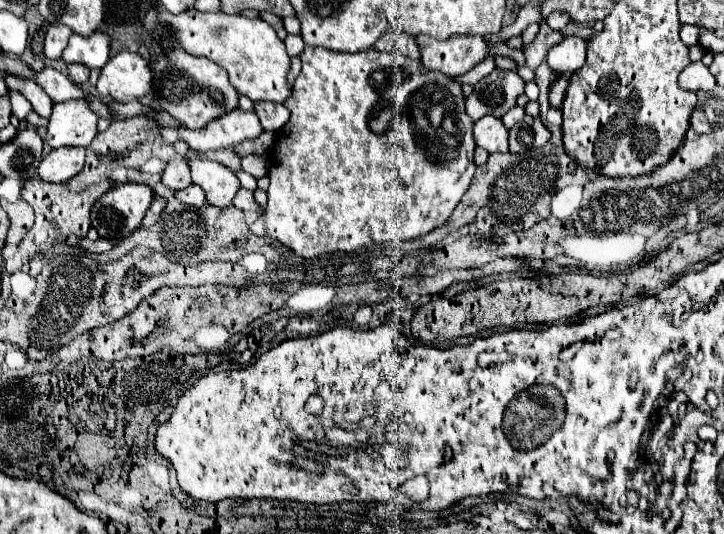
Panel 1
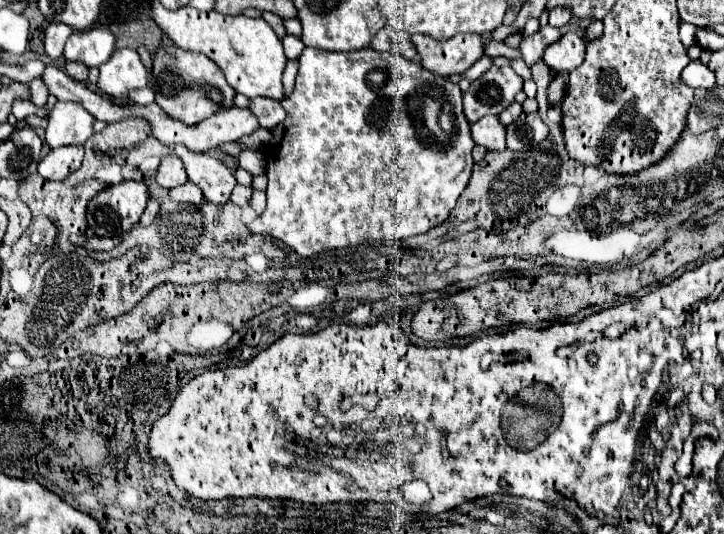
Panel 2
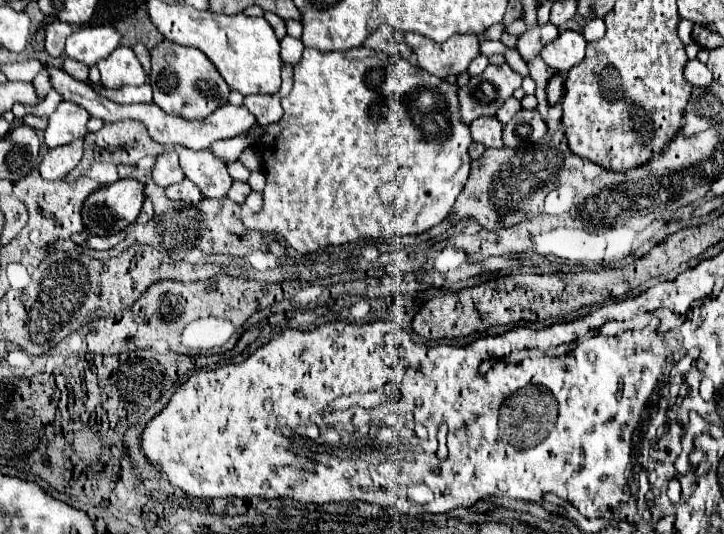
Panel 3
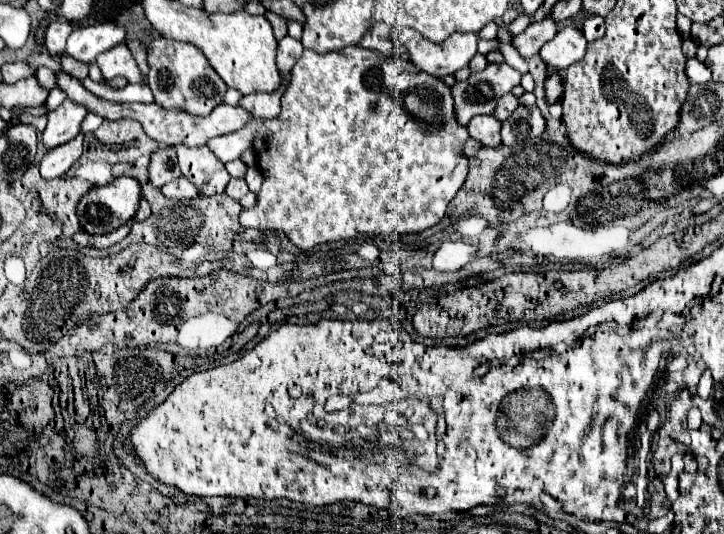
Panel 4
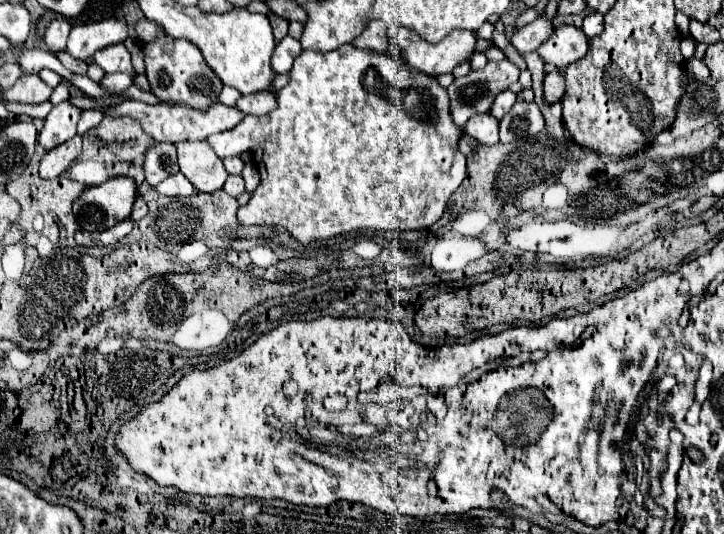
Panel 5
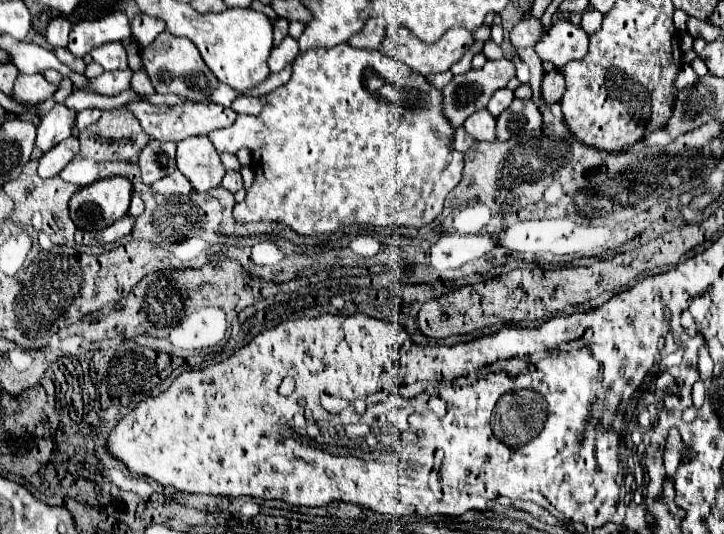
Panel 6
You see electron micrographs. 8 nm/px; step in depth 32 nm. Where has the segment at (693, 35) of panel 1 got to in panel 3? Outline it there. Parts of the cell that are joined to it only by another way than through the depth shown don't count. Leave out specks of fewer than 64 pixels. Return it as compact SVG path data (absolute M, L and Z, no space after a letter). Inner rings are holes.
M680 20L678 22L678 34L680 34L680 40L684 44L692 44L692 32L694 32L694 24L688 22L688 20Z

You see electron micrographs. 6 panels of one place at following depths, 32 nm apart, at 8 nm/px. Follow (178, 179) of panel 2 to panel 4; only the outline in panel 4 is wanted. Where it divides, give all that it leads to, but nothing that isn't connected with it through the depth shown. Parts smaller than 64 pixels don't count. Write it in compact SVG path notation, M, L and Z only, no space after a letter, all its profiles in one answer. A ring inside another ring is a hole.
M162 146L158 152L152 154L152 162L148 170L150 170L150 182L154 186L168 184L168 180L178 180L182 176L176 164L176 150L166 148L166 146Z

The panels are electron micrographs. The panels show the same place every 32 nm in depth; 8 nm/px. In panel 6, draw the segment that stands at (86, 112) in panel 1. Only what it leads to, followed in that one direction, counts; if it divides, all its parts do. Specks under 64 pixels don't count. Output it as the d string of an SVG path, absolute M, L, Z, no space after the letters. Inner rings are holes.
M56 104L50 114L46 114L38 126L38 136L36 136L36 146L42 152L52 150L56 144L72 136L72 128L76 124L78 112L68 108L66 104Z

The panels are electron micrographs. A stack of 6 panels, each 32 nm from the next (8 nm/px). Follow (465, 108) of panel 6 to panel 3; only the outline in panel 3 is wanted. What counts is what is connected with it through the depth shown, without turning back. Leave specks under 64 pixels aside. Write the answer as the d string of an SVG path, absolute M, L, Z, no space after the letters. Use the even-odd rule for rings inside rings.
M508 64L504 66L488 66L480 76L472 78L466 88L460 88L460 110L462 120L466 124L472 124L472 120L496 114L500 106L508 98L514 96L514 92L522 86L522 76L514 72Z

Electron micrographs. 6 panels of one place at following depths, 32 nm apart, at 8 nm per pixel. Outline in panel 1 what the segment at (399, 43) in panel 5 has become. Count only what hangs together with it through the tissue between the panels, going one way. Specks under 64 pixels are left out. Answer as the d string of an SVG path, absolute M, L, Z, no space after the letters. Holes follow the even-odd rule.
M420 34L420 36L416 36L416 42L420 46L422 64L428 70L440 70L440 72L444 72L446 76L452 76L452 78L464 76L476 64L480 64L488 54L488 44L482 36L450 36L448 40L436 40L434 36Z

